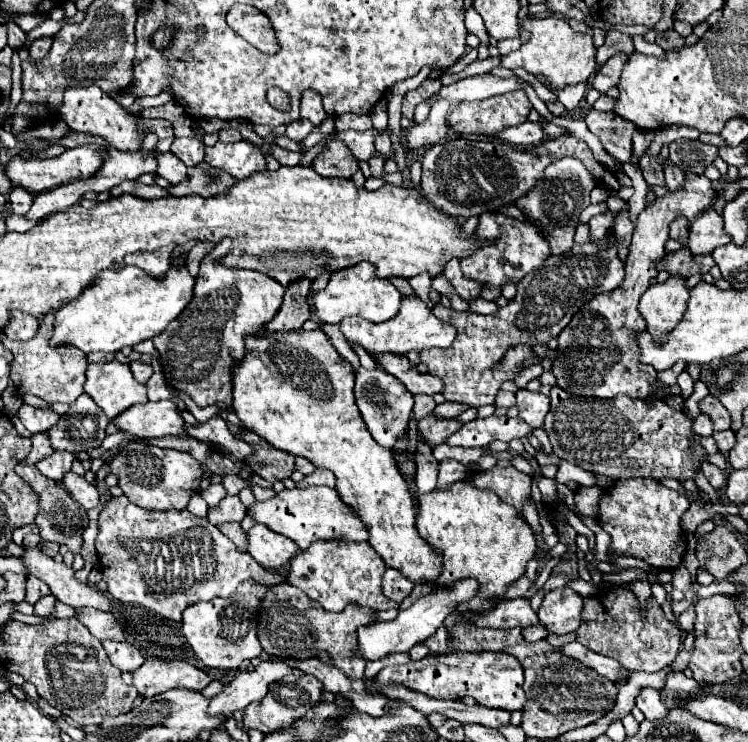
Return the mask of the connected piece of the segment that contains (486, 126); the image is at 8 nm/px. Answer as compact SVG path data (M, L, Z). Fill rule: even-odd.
M514 91L482 101L458 103L450 109L448 121L456 133L494 135L506 127L528 121L532 108L524 91Z

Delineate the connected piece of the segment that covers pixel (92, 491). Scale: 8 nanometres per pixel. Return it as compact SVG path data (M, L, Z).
M68 471L68 473L64 475L62 483L64 483L66 491L74 497L74 501L78 501L84 509L94 509L94 507L98 505L100 495L98 495L96 487L90 485L84 477L80 477L80 475Z

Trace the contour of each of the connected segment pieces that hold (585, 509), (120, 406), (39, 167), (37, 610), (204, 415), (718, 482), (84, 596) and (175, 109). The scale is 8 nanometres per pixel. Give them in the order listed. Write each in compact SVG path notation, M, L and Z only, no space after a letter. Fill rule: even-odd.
M578 487L576 497L574 497L578 513L584 517L596 517L600 493L602 493L602 489L598 489L598 487Z
M118 361L88 363L84 391L114 419L136 403L146 403L146 385L138 383L128 365Z
M84 145L84 147L76 147L76 149L68 149L62 155L54 157L54 159L28 159L24 161L22 157L14 157L10 161L10 165L6 167L6 175L12 181L14 187L24 187L30 193L42 193L48 189L54 189L58 185L76 181L76 179L88 179L92 177L92 173L96 173L100 169L100 165L104 163L104 153L106 147L98 147L98 145Z
M42 597L36 605L34 605L34 615L38 615L38 617L48 617L50 613L52 613L52 609L54 609L54 597Z
M174 391L174 393L176 393L178 397L182 397L182 401L184 401L187 410L193 414L199 423L205 423L214 415L220 414L220 408L215 405L200 408L194 403L194 401L192 401L192 399L188 399L188 395L178 393L178 391Z
M702 463L700 465L700 469L702 469L702 473L706 475L706 479L710 481L710 485L714 487L714 489L720 489L722 485L724 485L724 481L726 481L726 477L724 477L724 473L718 469L718 467L714 467L714 465L710 465L710 463Z
M36 547L26 549L22 561L28 565L28 571L32 575L48 583L52 595L58 601L70 607L94 607L98 611L112 611L112 601L96 587L90 587L88 583L80 583L72 567L66 567L64 563L56 563Z
M173 100L160 107L143 109L142 118L168 120L173 126L176 137L195 136L192 118L188 117L183 107Z

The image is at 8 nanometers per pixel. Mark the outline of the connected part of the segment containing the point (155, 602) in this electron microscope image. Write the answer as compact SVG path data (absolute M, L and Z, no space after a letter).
M112 497L104 511L98 517L98 537L96 537L98 561L108 583L108 593L130 605L142 605L154 613L164 617L182 617L182 611L204 599L204 597L230 597L242 581L258 581L262 585L282 583L284 577L278 573L270 573L264 567L256 565L256 561L248 553L238 553L236 545L224 537L216 525L208 523L206 517L196 517L190 511L154 511L132 505L128 497Z

